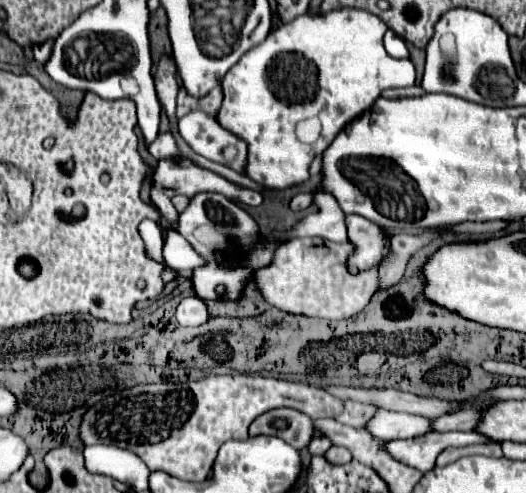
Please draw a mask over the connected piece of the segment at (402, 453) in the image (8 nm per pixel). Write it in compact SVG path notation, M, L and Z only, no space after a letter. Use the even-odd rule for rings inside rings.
M427 432L409 440L391 440L387 450L395 460L413 466L421 472L429 472L435 466L437 456L449 446L471 446L471 444L491 444L485 436L477 432Z

